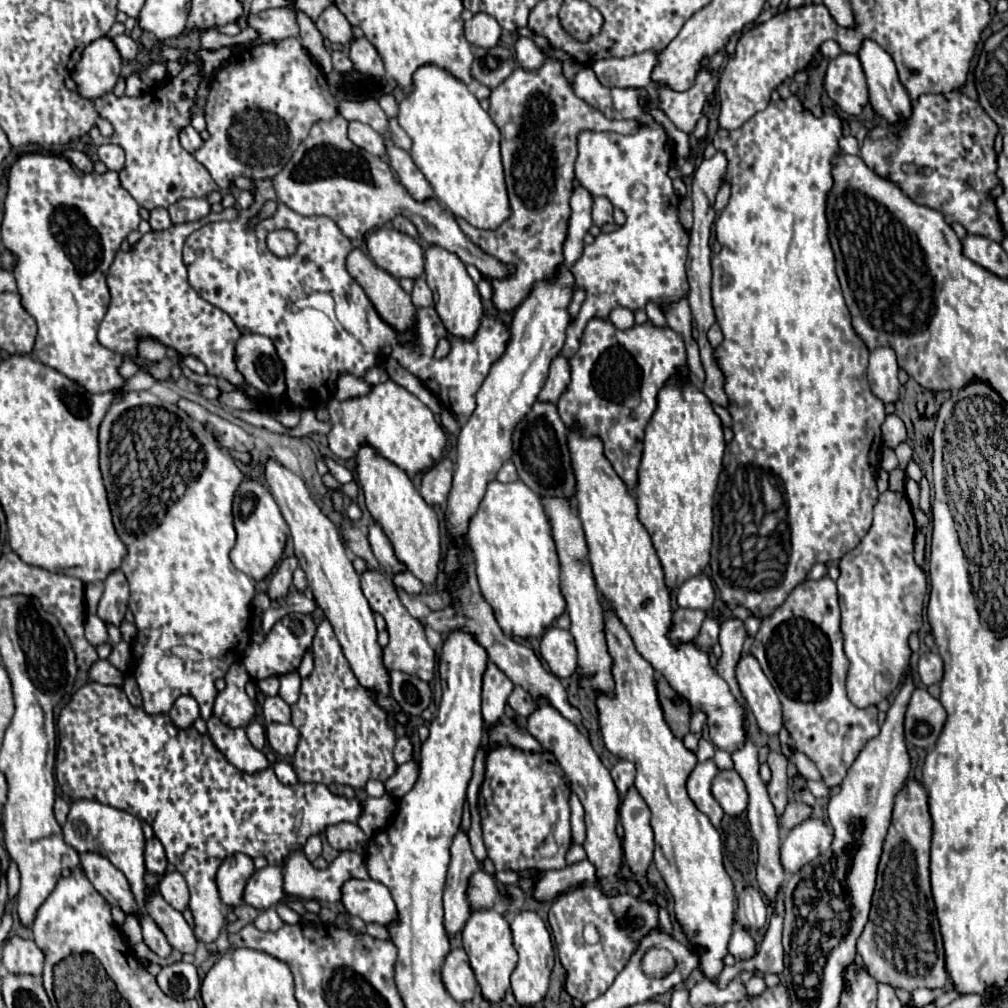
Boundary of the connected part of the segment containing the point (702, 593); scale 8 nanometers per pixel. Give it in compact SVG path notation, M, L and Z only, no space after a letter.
M699 574L681 584L677 594L677 604L681 608L711 610L715 602L715 586L707 574Z

